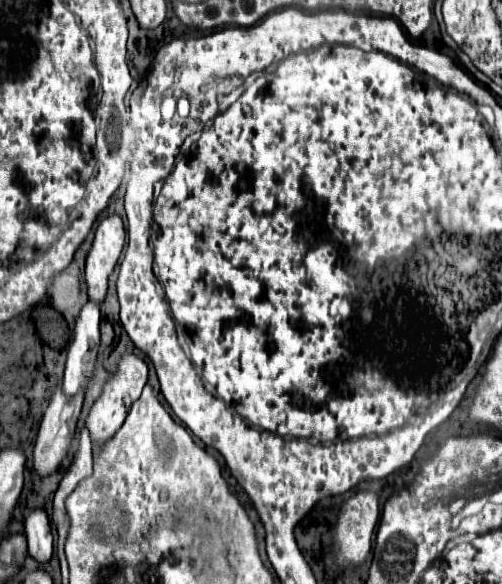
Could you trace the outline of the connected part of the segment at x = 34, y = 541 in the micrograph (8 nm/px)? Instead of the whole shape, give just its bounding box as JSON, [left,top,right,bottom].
[25,508,53,564]

